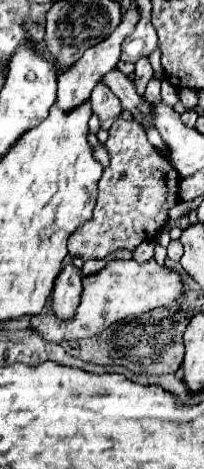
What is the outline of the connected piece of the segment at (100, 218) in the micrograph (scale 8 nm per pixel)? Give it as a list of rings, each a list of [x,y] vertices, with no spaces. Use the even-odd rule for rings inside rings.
[[[118,118],[110,128],[106,142],[110,166],[100,178],[100,194],[96,200],[94,216],[86,220],[68,240],[68,252],[82,256],[82,260],[104,258],[118,248],[134,250],[140,242],[152,240],[168,220],[168,210],[176,206],[178,180],[170,162],[152,148],[146,140],[144,128],[136,120]]]

